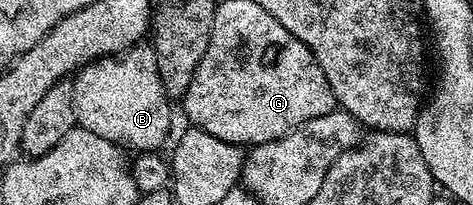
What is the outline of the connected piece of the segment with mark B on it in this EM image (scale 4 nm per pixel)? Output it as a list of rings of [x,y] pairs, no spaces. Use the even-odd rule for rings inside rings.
[[[139,43],[113,57],[100,57],[79,69],[72,77],[76,99],[76,122],[81,128],[108,139],[119,147],[131,145],[134,151],[158,151],[170,133],[171,98],[160,83],[154,46]]]

